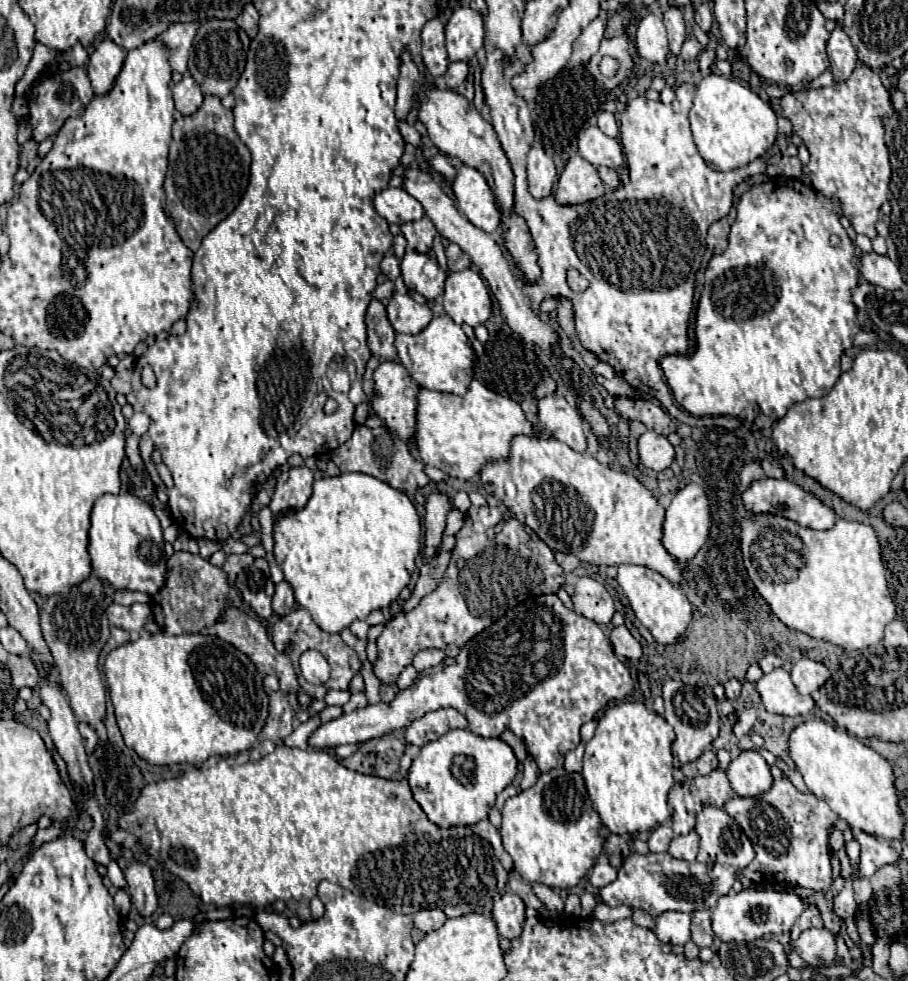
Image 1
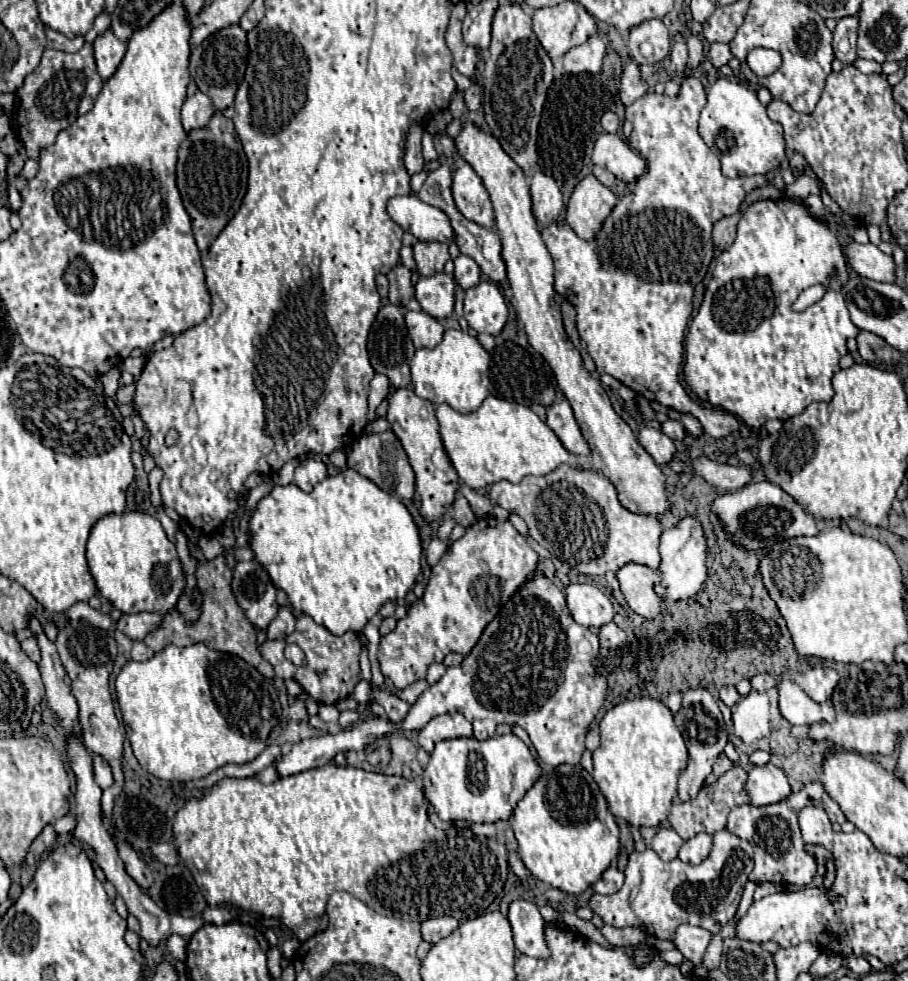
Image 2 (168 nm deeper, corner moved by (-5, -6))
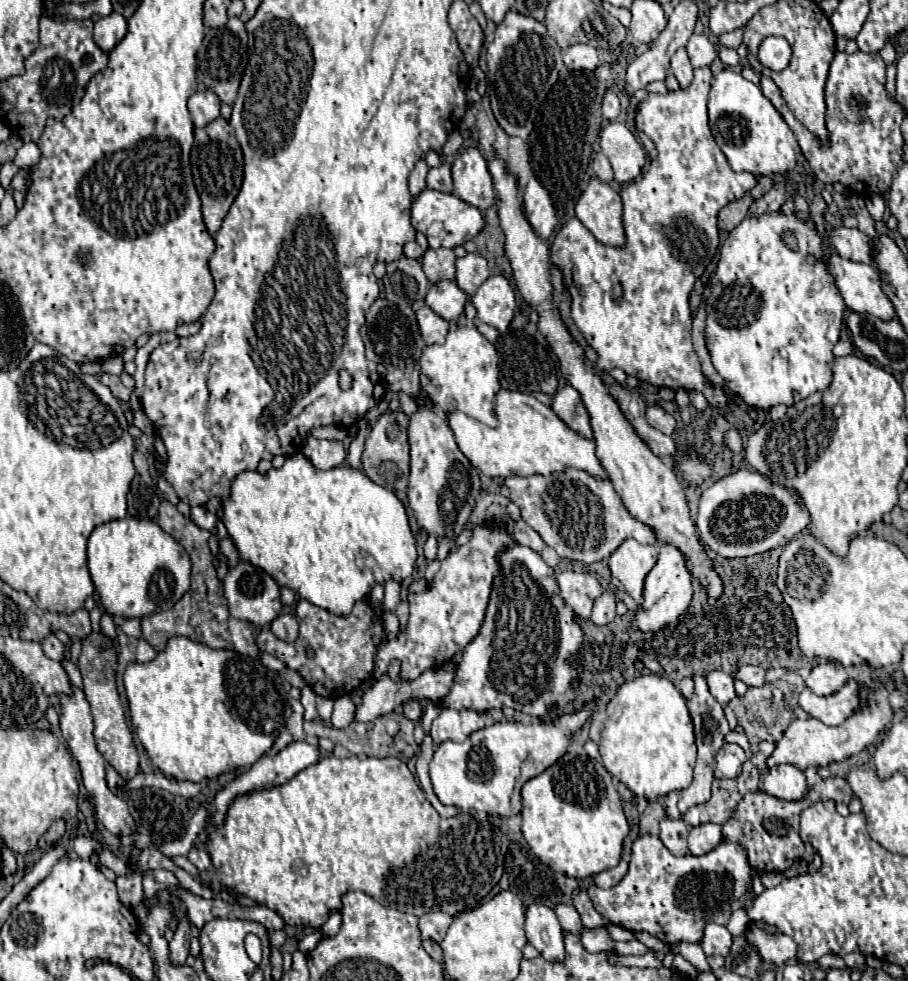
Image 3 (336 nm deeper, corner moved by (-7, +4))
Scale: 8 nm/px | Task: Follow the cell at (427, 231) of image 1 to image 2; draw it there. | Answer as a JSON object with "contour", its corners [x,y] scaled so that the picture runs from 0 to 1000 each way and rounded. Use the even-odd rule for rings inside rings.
{"contour":[[[458,247],[456,263],[463,275],[463,281],[476,281],[489,275],[493,261],[493,251],[487,247]]]}

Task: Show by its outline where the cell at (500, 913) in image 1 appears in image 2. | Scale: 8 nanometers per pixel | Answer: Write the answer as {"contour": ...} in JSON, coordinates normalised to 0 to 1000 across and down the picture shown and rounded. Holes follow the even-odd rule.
{"contour":[[[568,917],[562,922],[559,938],[564,942],[568,966],[588,977],[606,977],[606,966],[599,956],[601,940],[593,930],[593,924],[579,917]]]}

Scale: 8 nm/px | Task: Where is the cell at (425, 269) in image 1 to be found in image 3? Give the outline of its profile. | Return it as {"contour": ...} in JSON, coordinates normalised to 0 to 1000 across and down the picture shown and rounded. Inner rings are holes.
{"contour":[[[482,285],[480,290],[474,290],[469,310],[489,326],[502,328],[511,318],[513,304],[513,298],[507,296],[500,285]]]}

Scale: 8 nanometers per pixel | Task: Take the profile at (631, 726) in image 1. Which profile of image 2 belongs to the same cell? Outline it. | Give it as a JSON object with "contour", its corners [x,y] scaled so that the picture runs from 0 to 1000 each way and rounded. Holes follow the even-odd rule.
{"contour":[[[698,712],[678,718],[661,736],[663,756],[654,765],[654,795],[667,809],[672,828],[698,842],[727,842],[744,811],[747,791],[758,779],[753,752],[738,722],[722,712]]]}

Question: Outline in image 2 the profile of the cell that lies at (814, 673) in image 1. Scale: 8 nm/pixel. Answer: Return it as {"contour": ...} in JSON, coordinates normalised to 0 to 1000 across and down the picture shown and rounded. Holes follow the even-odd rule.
{"contour":[[[894,681],[890,683],[883,693],[881,693],[881,701],[896,714],[896,716],[910,716],[921,697],[923,697],[925,689],[921,683],[916,681]]]}

